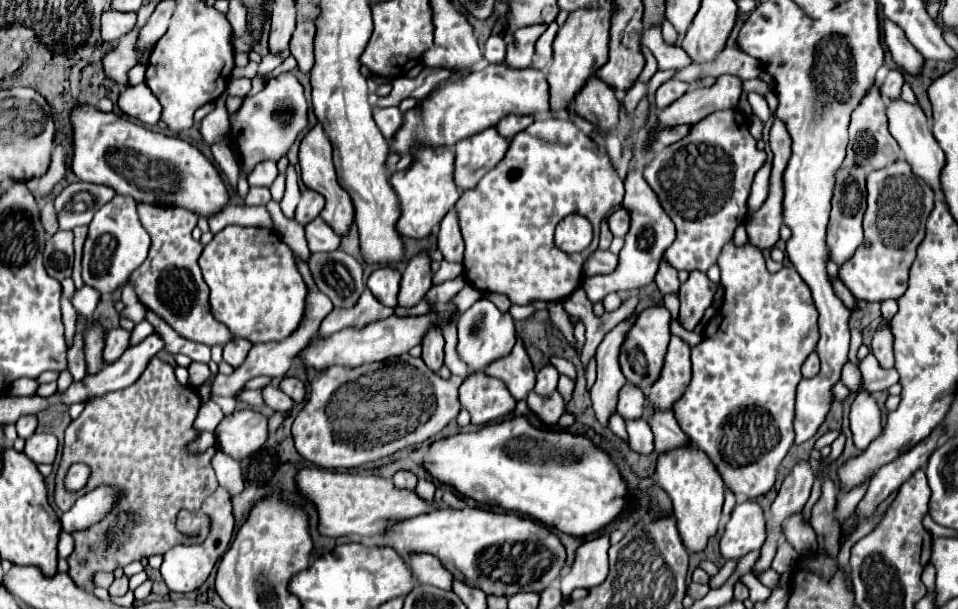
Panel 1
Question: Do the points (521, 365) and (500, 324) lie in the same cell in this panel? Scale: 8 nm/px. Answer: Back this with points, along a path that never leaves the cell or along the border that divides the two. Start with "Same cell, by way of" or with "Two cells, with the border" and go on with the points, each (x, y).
Two cells, with the border (485, 370), (492, 361), (510, 354), (510, 351), (512, 351), (516, 344), (517, 336)

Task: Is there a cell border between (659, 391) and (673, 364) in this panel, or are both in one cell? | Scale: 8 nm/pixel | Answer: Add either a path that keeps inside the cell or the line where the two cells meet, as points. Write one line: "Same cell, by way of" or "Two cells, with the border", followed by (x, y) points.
Same cell, by way of (667, 371)

